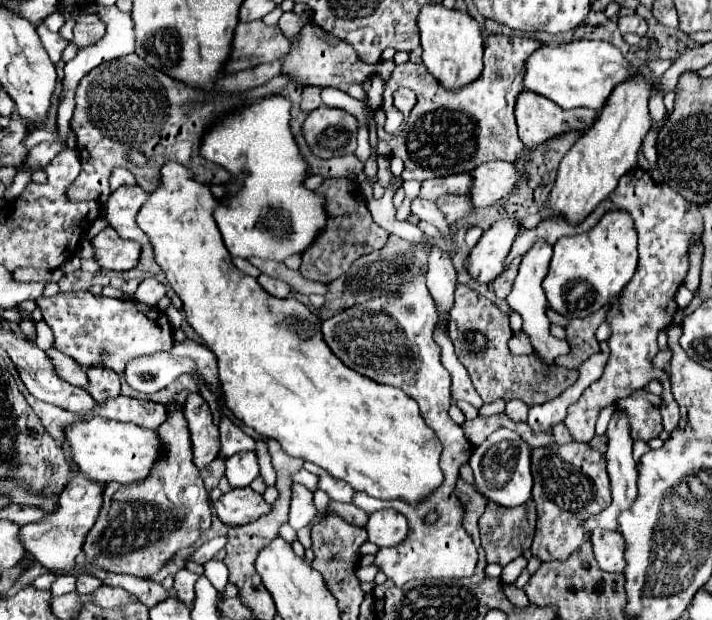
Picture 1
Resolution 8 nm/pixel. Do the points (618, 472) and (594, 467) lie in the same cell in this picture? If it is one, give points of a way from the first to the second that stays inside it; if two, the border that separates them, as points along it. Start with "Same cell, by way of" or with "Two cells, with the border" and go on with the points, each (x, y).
Two cells, with the border (589, 534), (585, 532), (583, 522), (608, 508), (612, 502), (610, 480), (607, 474), (604, 455)

